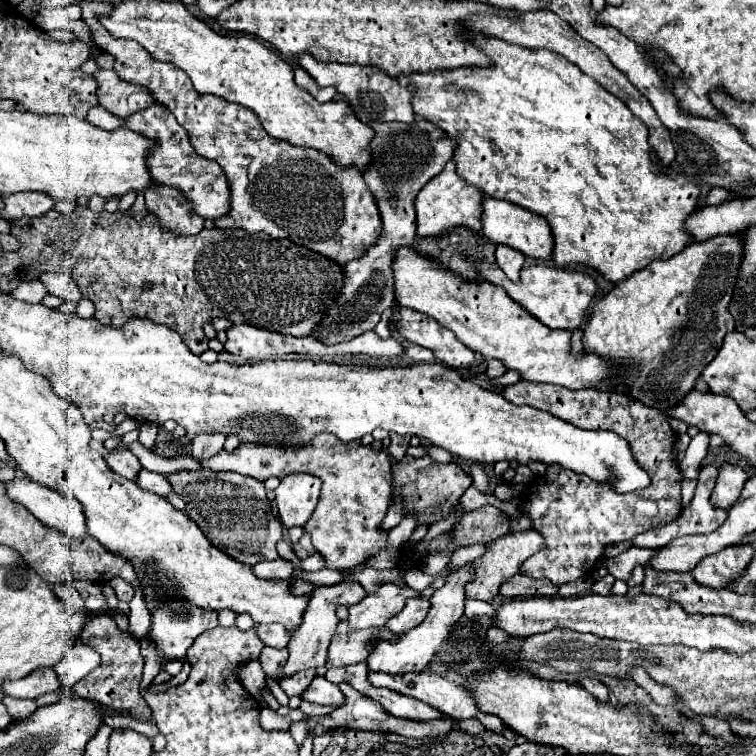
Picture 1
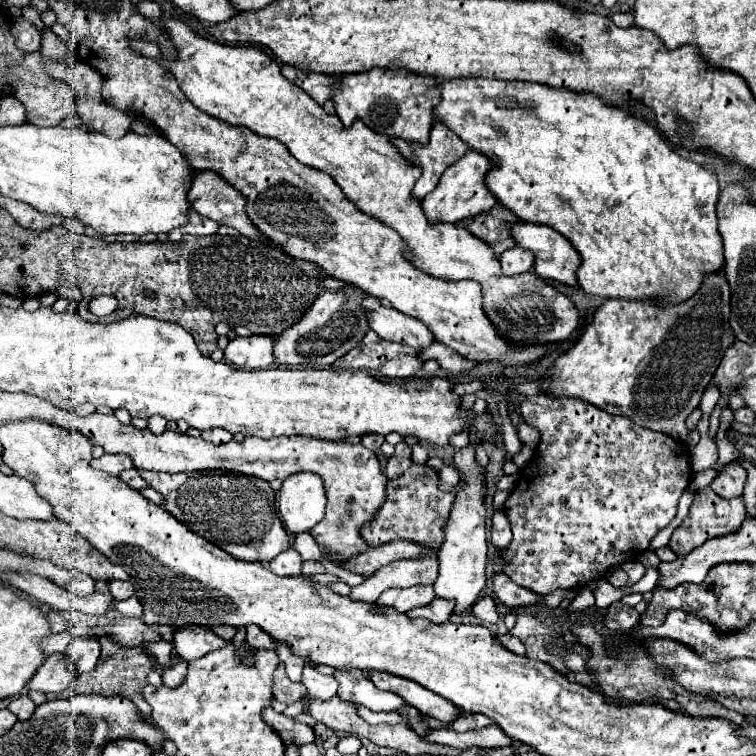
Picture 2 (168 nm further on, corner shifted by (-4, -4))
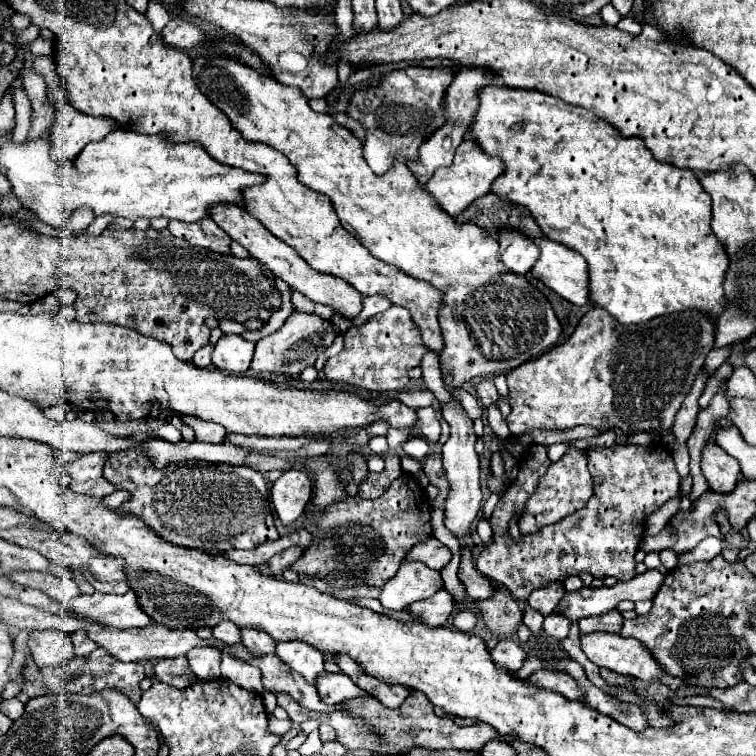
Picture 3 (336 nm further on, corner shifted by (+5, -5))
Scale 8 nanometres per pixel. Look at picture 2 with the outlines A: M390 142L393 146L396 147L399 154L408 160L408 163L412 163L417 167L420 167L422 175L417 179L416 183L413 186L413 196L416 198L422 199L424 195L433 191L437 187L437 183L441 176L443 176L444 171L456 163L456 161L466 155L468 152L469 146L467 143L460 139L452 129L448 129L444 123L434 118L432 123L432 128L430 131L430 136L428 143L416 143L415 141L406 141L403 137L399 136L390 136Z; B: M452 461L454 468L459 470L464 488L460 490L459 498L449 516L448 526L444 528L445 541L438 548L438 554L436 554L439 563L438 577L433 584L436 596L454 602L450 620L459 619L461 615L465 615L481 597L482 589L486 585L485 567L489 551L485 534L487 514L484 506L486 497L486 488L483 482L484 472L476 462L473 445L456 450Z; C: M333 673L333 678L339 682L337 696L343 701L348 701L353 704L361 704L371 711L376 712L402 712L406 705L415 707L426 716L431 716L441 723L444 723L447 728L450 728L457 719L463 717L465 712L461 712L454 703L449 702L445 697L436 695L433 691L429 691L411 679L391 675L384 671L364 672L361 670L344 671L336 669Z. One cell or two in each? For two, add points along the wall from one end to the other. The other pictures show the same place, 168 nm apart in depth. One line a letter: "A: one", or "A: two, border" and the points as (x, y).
A: one
B: one
C: two, border (368, 672), (368, 677), (379, 688), (398, 694), (406, 704)

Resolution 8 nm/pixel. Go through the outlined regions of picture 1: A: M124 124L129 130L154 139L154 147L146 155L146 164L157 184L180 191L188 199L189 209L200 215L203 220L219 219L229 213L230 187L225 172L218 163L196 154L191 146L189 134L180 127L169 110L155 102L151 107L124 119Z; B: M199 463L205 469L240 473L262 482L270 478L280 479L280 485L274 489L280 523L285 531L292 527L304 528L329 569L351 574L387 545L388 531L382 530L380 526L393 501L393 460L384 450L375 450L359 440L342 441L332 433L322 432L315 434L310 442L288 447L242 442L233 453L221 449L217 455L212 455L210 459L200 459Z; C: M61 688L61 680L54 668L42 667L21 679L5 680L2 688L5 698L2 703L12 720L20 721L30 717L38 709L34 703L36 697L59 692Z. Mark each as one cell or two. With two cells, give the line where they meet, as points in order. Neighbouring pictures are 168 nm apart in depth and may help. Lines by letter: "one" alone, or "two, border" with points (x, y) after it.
A: one
B: two, border (280, 480), (292, 472), (307, 472), (314, 474), (321, 481), (319, 500), (304, 527)
C: two, border (5, 696), (9, 695), (33, 700)

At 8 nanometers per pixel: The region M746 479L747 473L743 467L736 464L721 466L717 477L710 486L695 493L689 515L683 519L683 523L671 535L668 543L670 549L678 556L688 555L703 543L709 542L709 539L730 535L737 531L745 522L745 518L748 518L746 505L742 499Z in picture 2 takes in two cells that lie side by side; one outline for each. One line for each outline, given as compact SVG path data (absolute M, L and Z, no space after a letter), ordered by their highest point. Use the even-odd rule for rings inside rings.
M736 464L721 466L710 487L723 499L742 498L746 484L746 469Z
M710 486L697 491L692 504L689 509L689 515L673 531L668 543L670 549L678 556L688 555L691 551L703 545L703 543L709 542L709 539L734 533L745 522L745 518L748 518L746 505L744 505L742 498L723 499Z

